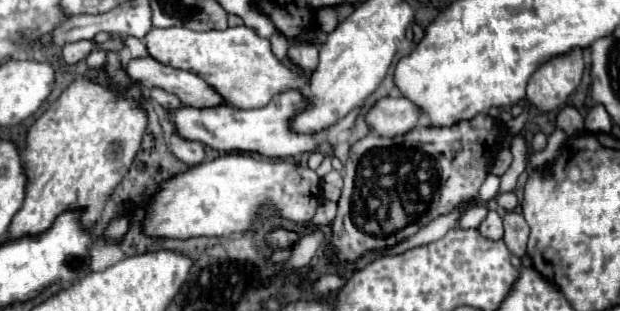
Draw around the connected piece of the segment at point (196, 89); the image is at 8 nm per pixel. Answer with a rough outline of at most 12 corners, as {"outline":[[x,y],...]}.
{"outline":[[151,57],[129,59],[131,79],[173,91],[187,107],[211,109],[225,99],[195,73]]}

